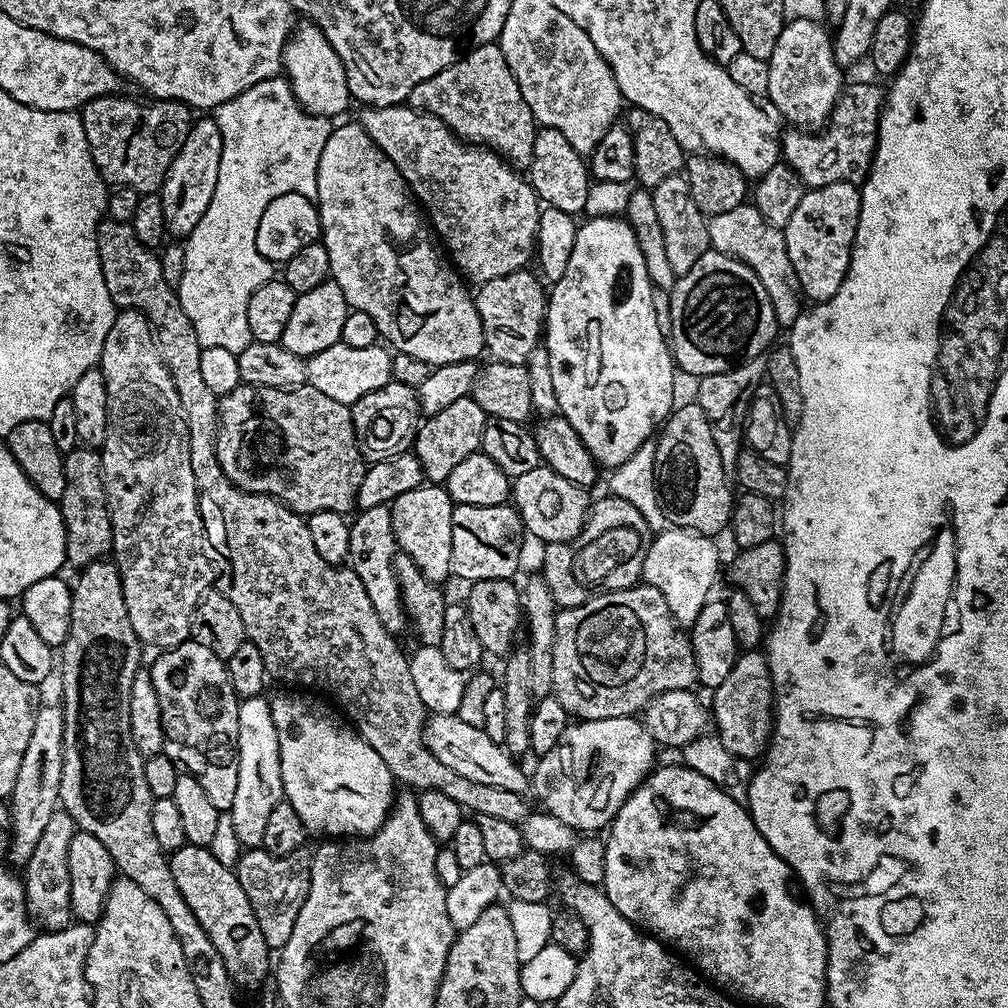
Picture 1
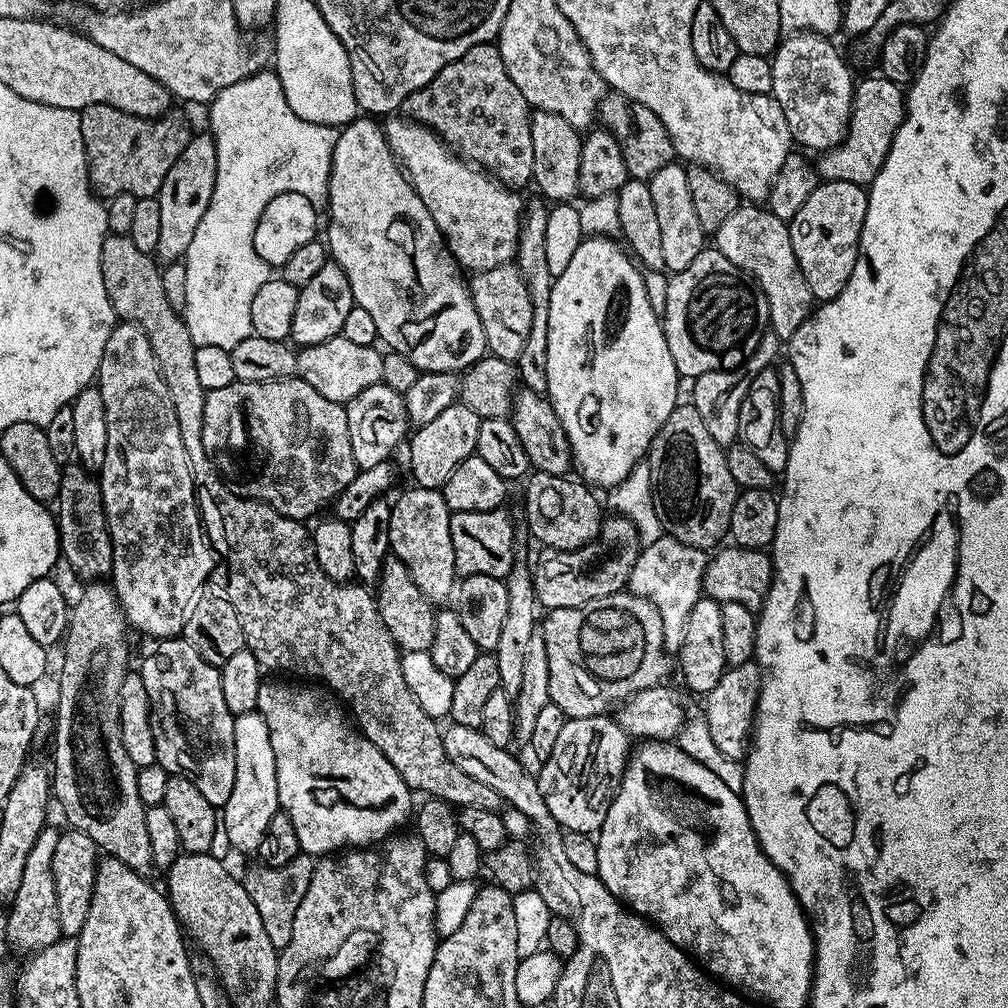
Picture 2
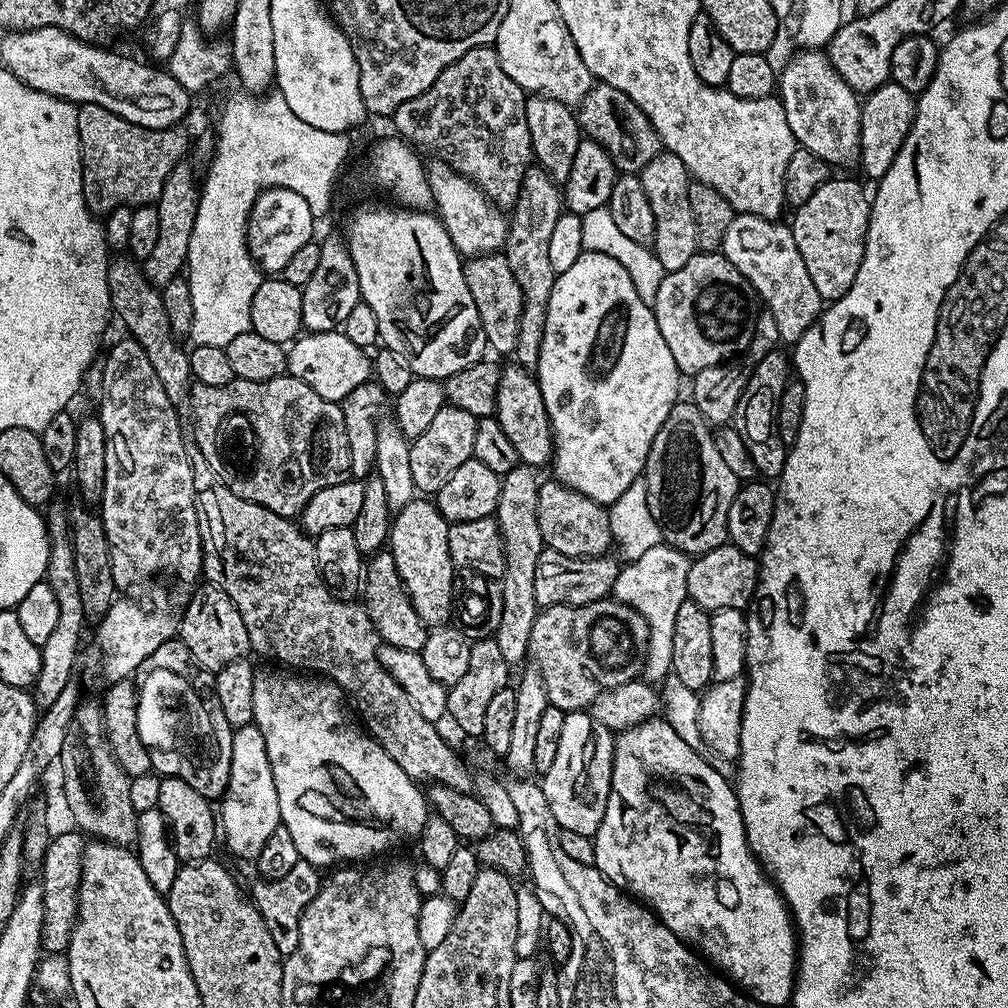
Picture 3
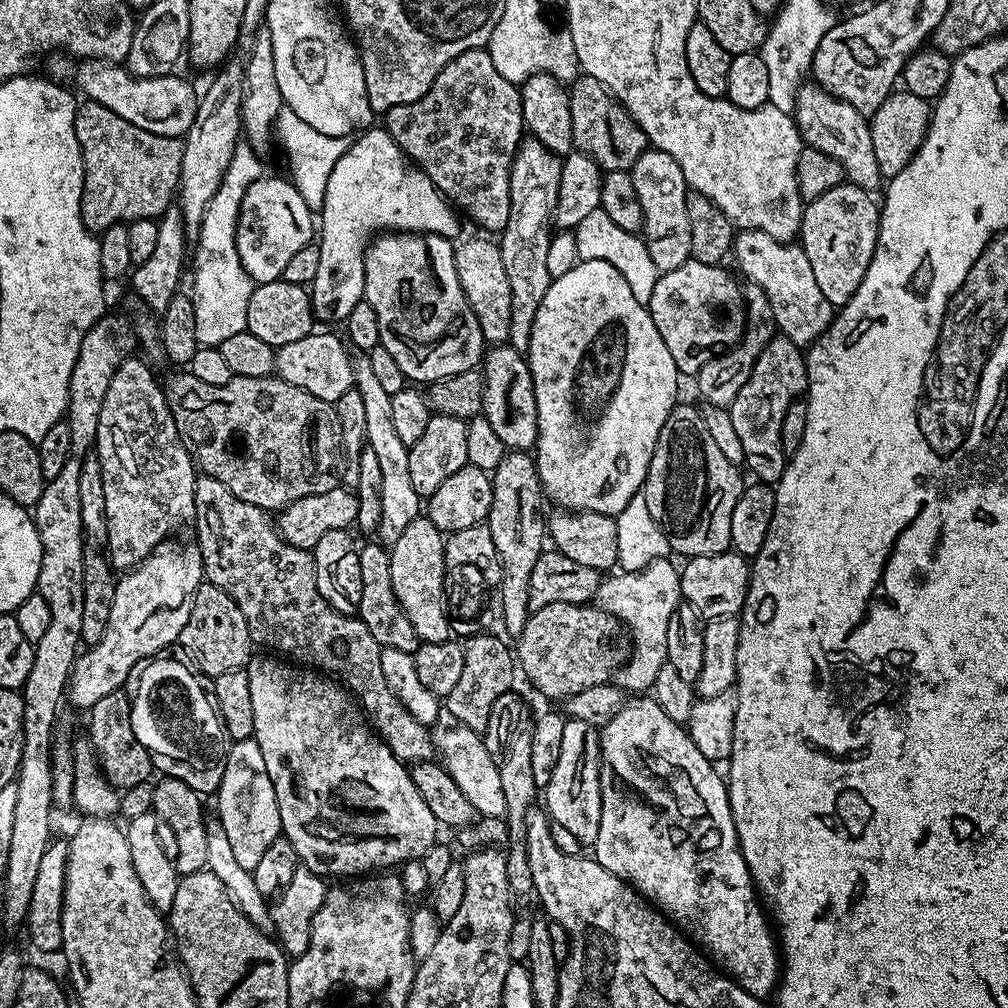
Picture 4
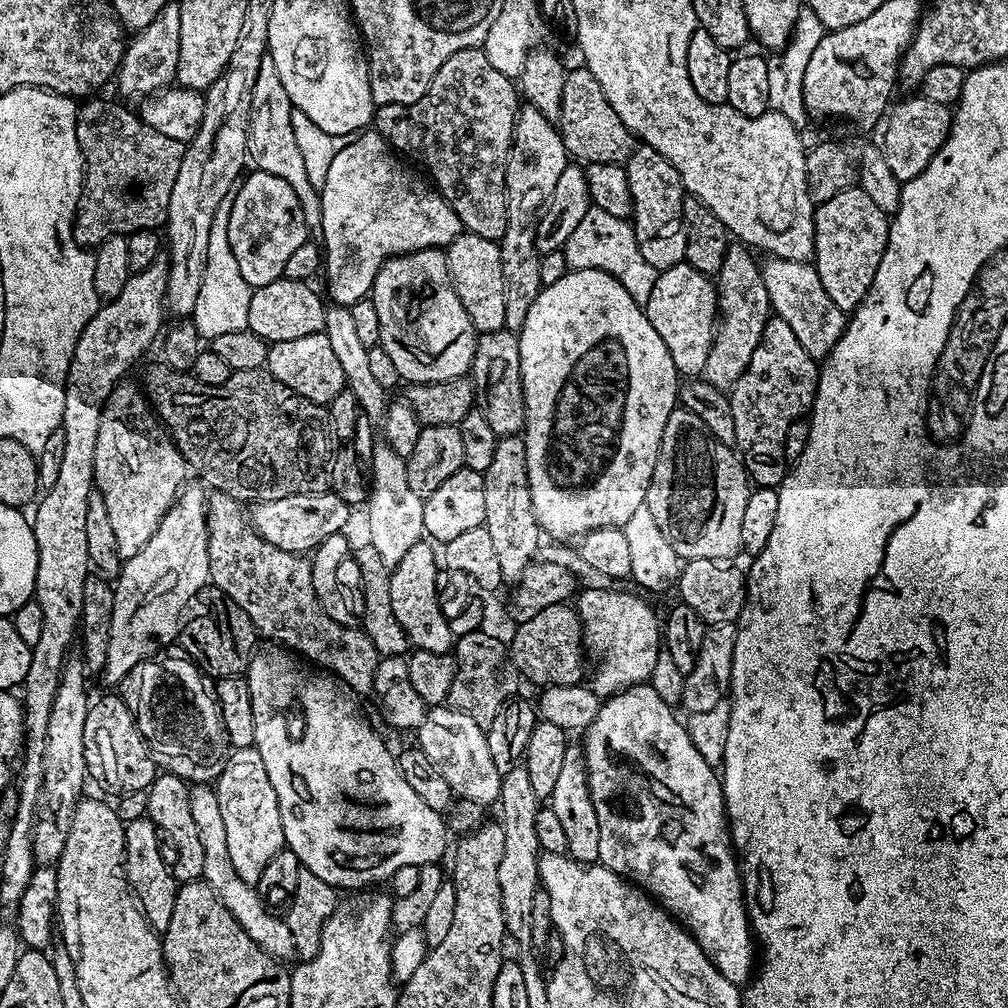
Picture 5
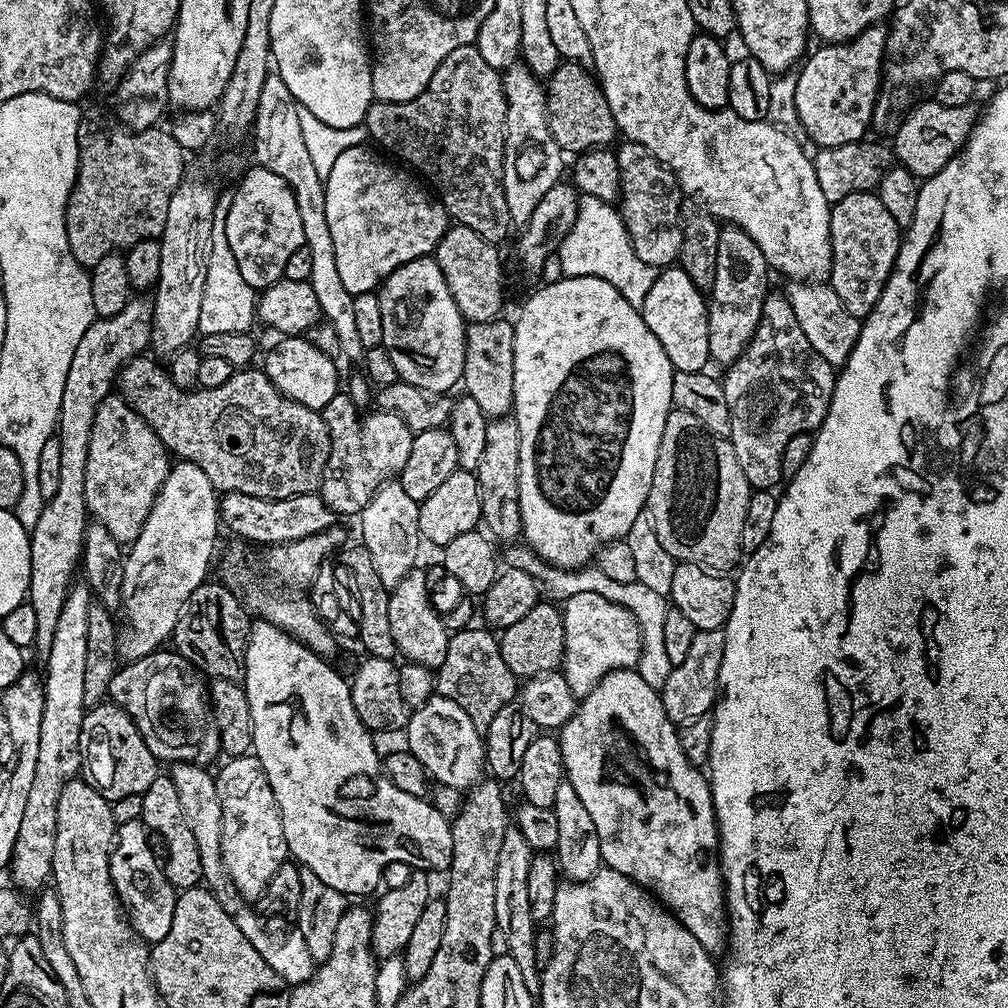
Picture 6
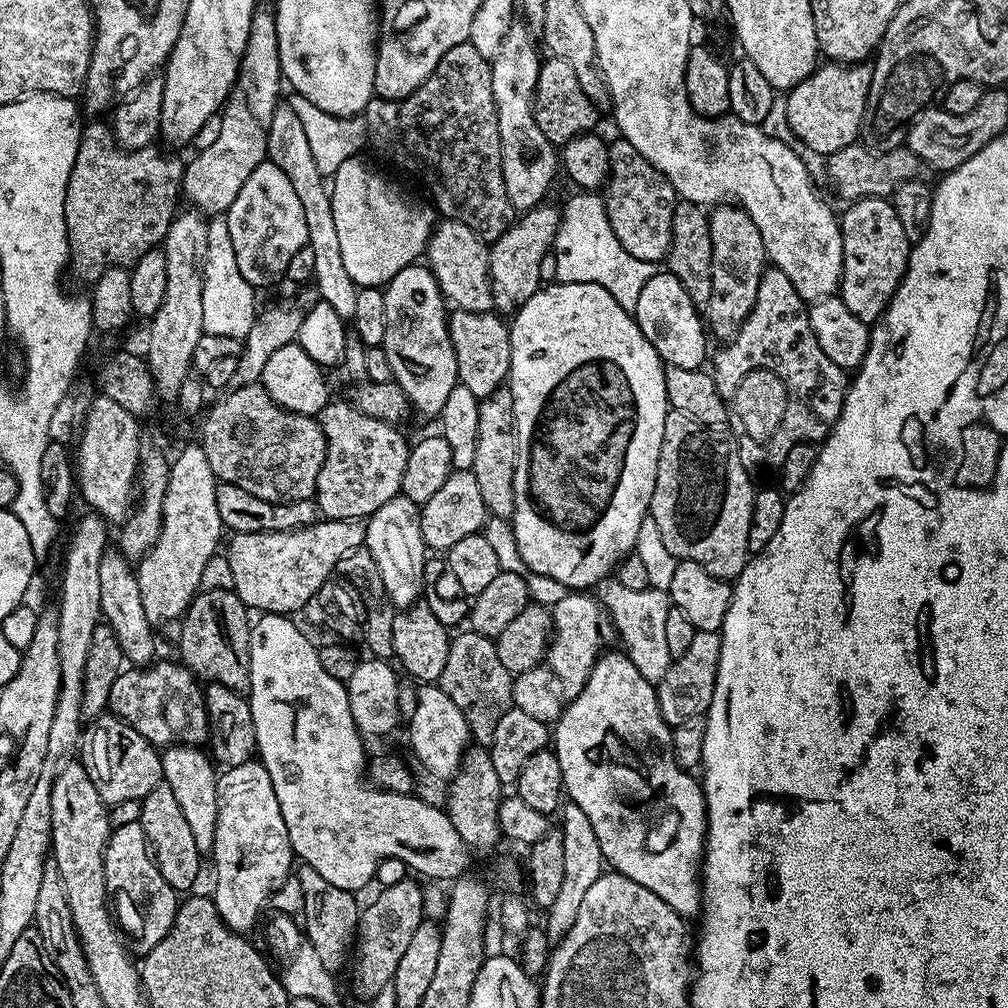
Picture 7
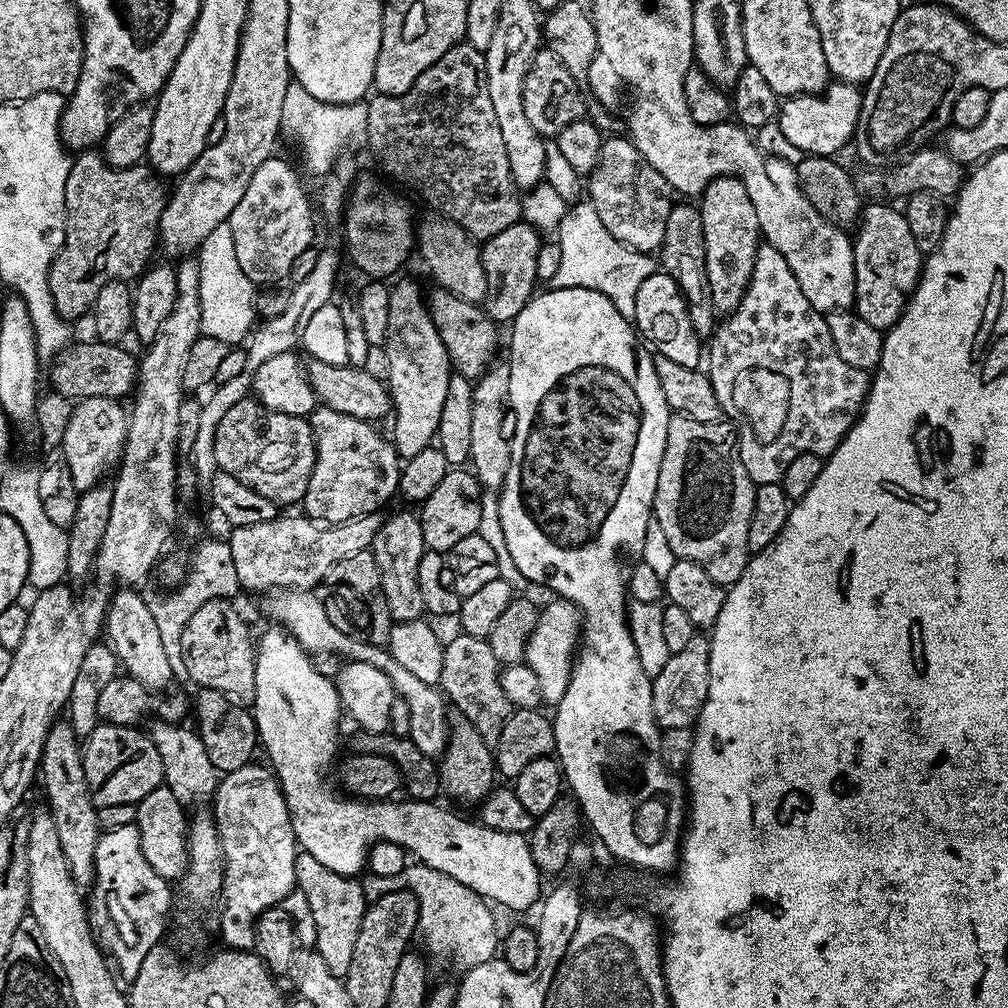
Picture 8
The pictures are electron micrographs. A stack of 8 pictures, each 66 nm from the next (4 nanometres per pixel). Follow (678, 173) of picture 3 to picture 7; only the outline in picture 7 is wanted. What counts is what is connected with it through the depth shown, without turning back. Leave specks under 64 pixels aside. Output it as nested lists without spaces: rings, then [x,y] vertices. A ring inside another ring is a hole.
[[[623,138],[611,141],[608,162],[608,182],[602,189],[602,197],[614,234],[635,258],[663,261],[672,241],[672,215],[678,199],[674,186]]]

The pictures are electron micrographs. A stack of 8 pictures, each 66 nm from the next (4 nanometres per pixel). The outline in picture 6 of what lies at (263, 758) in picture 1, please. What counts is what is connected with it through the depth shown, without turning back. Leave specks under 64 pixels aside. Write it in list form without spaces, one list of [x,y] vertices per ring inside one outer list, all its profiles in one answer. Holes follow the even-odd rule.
[[[255,755],[233,756],[227,761],[221,772],[215,773],[218,786],[218,798],[222,802],[222,858],[228,871],[228,877],[240,891],[245,900],[256,902],[263,897],[270,878],[289,859],[290,853],[286,846],[286,838],[282,834],[282,818],[274,798],[274,790],[270,790],[270,782],[262,770]]]

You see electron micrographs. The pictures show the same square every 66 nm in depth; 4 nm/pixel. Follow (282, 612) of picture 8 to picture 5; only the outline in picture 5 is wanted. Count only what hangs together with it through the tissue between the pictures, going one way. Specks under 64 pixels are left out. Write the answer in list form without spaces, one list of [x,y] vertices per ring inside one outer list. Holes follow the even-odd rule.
[[[432,706],[424,716],[420,728],[415,729],[415,743],[438,766],[442,778],[450,782],[453,793],[459,799],[473,800],[485,806],[497,803],[500,792],[501,775],[494,758],[490,758],[488,733],[470,718],[451,706]]]

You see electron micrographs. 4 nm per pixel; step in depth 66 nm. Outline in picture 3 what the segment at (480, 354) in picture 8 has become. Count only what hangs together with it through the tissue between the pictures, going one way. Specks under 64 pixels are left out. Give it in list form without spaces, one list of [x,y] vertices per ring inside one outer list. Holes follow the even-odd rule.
[[[512,362],[510,366],[501,367],[498,378],[498,398],[496,399],[496,421],[502,426],[514,450],[518,450],[520,464],[533,470],[551,465],[554,455],[552,427],[546,414],[546,402],[542,402],[542,390],[531,371]]]

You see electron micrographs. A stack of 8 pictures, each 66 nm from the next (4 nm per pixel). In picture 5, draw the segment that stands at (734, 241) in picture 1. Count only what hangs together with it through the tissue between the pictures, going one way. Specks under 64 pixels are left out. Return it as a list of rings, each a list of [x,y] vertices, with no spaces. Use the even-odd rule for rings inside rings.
[[[777,256],[765,261],[762,264],[762,271],[771,311],[780,316],[782,322],[790,326],[790,330],[794,330],[794,338],[802,342],[802,350],[806,350],[817,362],[823,361],[842,338],[846,313],[838,306],[834,306],[830,294],[826,294],[826,286],[822,286],[822,278],[818,278],[811,263]]]

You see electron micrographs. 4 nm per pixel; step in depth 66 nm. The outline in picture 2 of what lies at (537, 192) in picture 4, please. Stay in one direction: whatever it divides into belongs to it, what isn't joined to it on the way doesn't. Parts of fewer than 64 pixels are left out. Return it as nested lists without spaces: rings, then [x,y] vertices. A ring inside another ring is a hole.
[[[529,203],[524,209],[514,263],[526,282],[526,288],[530,290],[530,300],[534,306],[534,322],[530,322],[530,335],[516,361],[517,375],[523,387],[542,394],[548,389],[546,384],[546,347],[549,337],[550,294],[554,278],[550,274],[549,263],[546,262],[545,247],[546,222],[550,208],[547,203],[539,203]]]

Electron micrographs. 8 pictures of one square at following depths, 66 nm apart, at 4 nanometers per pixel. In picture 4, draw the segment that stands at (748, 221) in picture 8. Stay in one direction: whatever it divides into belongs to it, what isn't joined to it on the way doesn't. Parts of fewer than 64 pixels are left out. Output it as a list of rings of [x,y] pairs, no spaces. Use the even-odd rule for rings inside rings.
[[[751,282],[745,283],[742,293],[746,317],[743,336],[734,347],[714,356],[710,362],[706,362],[706,365],[699,369],[694,378],[699,394],[711,407],[729,407],[732,404],[734,398],[737,397],[738,390],[746,384],[746,379],[753,372],[754,362],[757,361],[758,355],[778,332],[774,310],[770,310],[770,302],[766,298],[762,286]]]

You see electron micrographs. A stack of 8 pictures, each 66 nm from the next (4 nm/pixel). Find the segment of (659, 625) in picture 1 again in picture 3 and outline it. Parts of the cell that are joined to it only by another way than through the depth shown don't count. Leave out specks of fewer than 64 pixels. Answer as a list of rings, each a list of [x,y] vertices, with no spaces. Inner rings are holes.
[[[615,598],[595,600],[589,604],[559,604],[542,608],[534,618],[534,630],[530,630],[528,656],[541,671],[549,705],[560,708],[565,714],[591,709],[592,703],[607,688],[617,688],[637,679],[644,671],[644,659],[648,653],[648,623],[638,610],[626,606]]]

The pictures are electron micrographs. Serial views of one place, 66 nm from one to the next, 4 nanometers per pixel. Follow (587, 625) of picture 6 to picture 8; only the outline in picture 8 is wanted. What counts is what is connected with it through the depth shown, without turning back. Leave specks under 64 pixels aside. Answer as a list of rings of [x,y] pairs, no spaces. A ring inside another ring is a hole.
[[[557,598],[540,609],[540,617],[526,642],[523,663],[534,670],[538,677],[540,699],[545,705],[555,706],[562,702],[566,686],[570,686],[574,657],[578,651],[578,641],[582,635],[582,617],[580,611],[568,600]]]

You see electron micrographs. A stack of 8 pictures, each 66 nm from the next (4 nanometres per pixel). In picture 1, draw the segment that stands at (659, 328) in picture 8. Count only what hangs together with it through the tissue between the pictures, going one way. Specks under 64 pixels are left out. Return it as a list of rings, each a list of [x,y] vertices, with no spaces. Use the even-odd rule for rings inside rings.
[[[715,250],[702,254],[702,258],[698,258],[698,262],[690,266],[686,275],[677,279],[670,293],[670,347],[675,367],[681,373],[689,372],[693,378],[701,378],[730,371],[756,355],[767,353],[777,343],[778,325],[770,294],[766,294],[766,286],[758,282],[758,274],[754,274],[750,266],[732,256]]]

